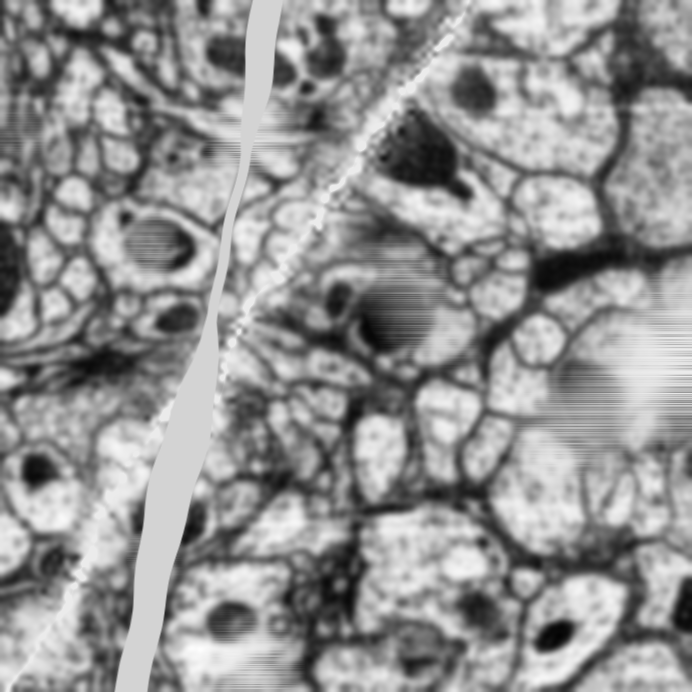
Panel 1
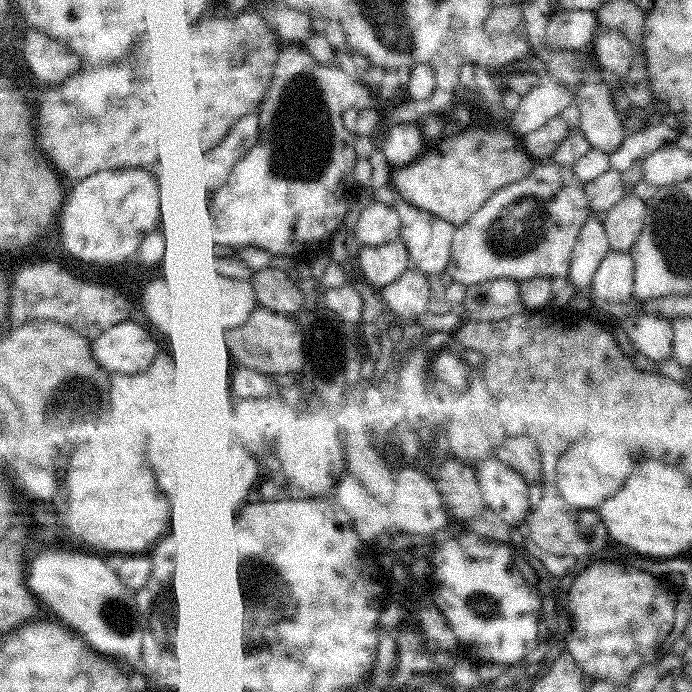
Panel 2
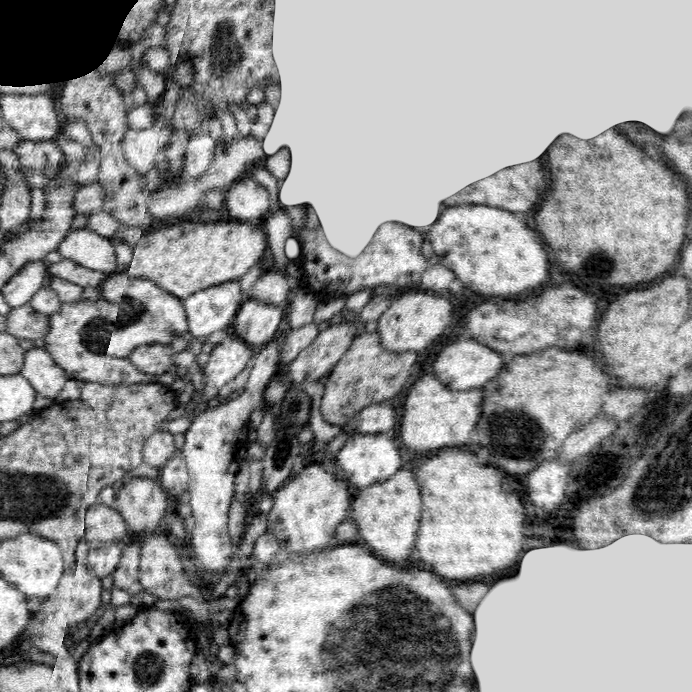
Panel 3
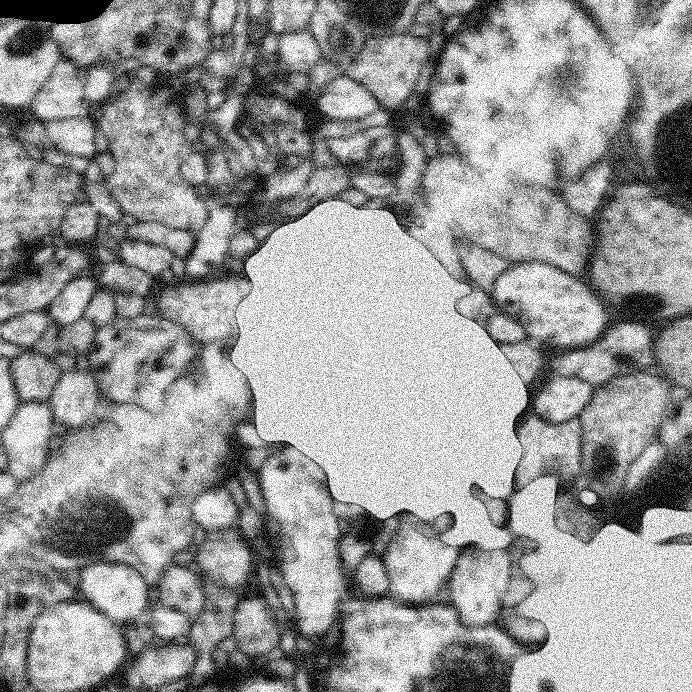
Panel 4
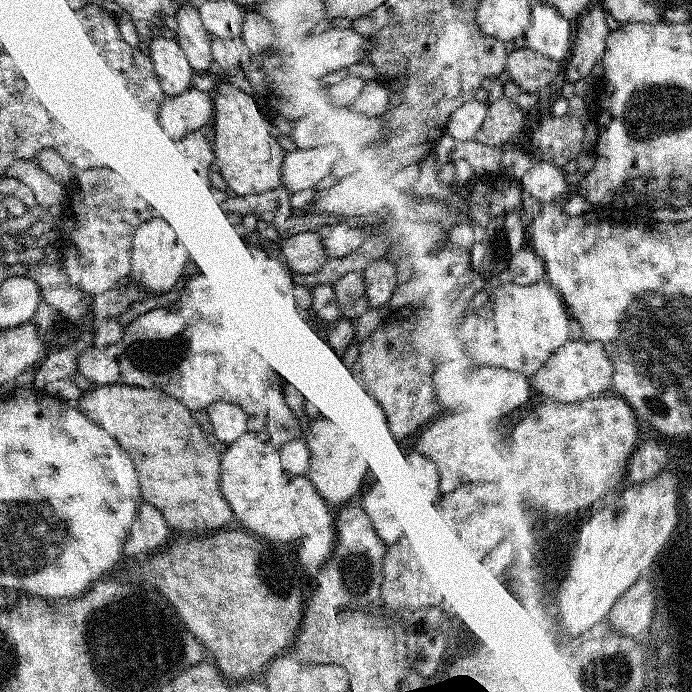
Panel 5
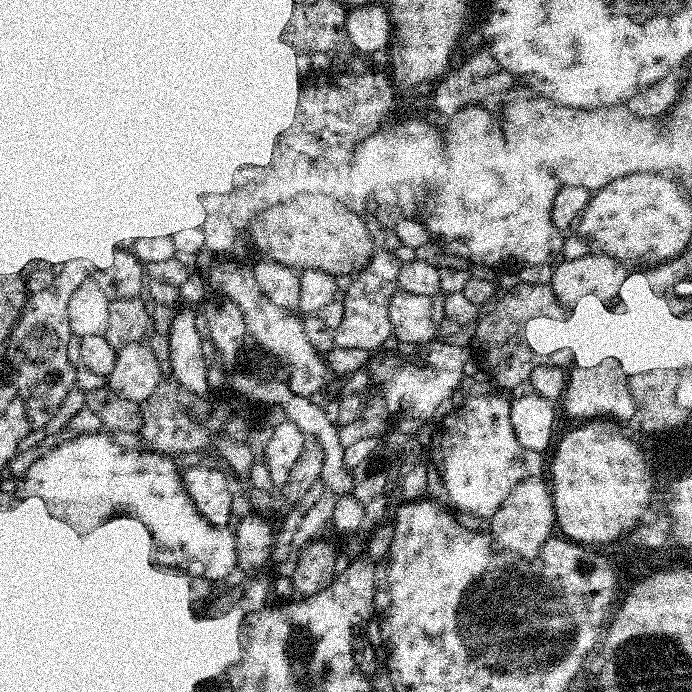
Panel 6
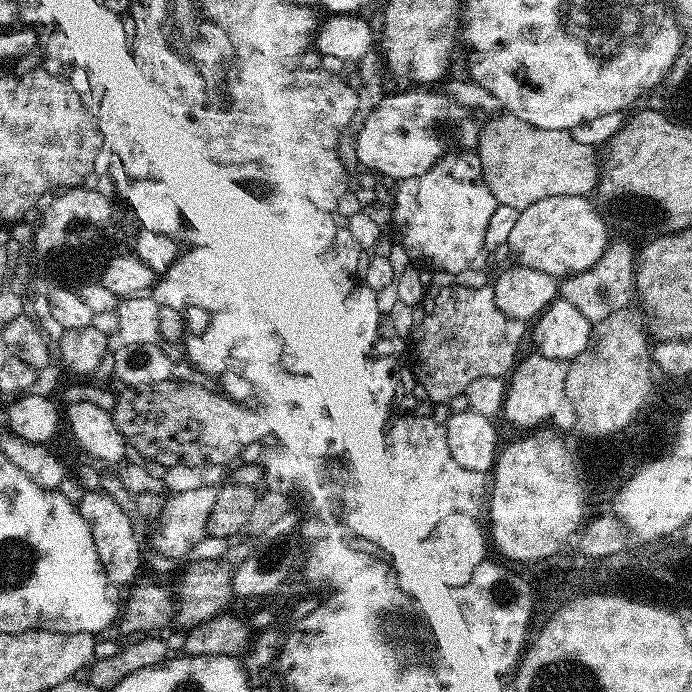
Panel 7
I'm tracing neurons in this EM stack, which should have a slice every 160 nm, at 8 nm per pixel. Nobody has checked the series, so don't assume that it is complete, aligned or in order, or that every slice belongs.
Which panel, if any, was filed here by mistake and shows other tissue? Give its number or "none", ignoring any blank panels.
none

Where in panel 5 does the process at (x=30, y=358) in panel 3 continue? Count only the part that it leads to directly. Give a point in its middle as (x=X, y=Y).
(x=326, y=52)

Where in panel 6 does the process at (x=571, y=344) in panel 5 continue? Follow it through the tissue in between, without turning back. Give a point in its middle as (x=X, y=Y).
(x=524, y=522)

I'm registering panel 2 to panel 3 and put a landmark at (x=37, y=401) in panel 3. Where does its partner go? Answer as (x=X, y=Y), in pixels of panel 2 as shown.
(x=594, y=303)

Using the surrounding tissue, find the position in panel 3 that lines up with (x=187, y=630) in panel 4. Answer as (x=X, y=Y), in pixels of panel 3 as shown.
(x=102, y=576)

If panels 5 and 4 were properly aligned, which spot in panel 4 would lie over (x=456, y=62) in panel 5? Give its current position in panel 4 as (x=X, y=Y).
(x=154, y=518)

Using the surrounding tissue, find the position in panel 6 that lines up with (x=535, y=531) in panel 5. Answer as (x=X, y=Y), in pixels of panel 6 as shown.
(x=655, y=440)

